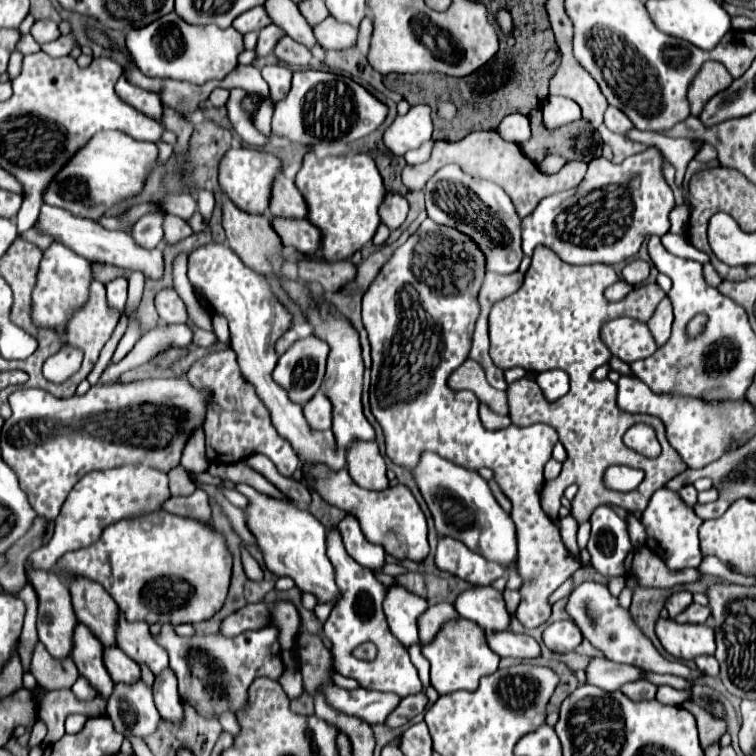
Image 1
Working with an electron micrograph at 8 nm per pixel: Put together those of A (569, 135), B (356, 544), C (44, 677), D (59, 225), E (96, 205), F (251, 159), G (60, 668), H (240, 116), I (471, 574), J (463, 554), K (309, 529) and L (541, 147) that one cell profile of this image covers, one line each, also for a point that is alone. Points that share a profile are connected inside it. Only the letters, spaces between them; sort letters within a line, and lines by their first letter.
A L
B
C G
D
E
F
H
I J
K

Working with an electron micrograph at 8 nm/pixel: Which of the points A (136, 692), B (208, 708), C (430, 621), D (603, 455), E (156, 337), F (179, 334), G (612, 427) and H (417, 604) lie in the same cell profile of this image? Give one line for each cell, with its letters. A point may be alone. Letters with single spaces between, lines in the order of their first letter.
A
B
C
D G
E F
H

